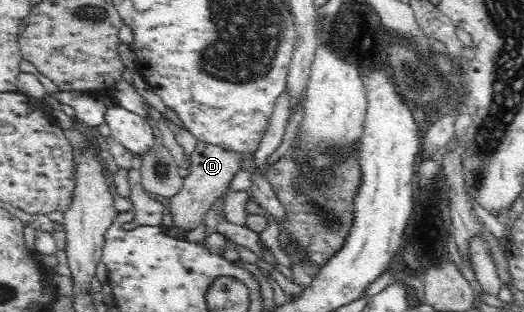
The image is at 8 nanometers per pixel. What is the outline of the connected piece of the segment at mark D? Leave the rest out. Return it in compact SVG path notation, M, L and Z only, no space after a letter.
M197 139L193 151L189 153L189 173L185 177L181 177L182 187L179 192L173 193L173 196L169 197L168 209L170 210L168 211L174 219L173 227L180 231L187 231L199 222L203 222L205 213L219 198L219 195L229 190L230 181L243 165L245 157L247 155L242 152L242 149L231 149Z

